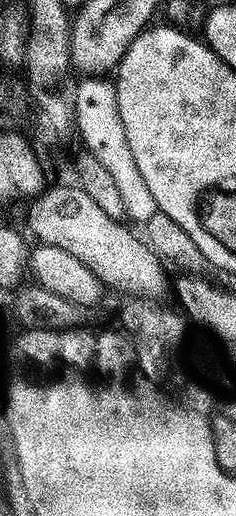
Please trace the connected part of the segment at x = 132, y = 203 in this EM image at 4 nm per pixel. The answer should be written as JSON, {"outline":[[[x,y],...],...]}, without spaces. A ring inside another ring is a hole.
{"outline":[[[91,75],[77,82],[74,90],[74,125],[82,135],[84,147],[96,155],[97,159],[113,176],[113,181],[120,191],[121,202],[127,218],[145,223],[158,212],[156,199],[152,199],[152,191],[148,191],[148,183],[144,183],[144,175],[140,175],[140,167],[136,167],[136,159],[128,147],[128,135],[124,135],[124,122],[120,120],[120,107],[116,99],[116,87],[113,80],[102,75]]]}

